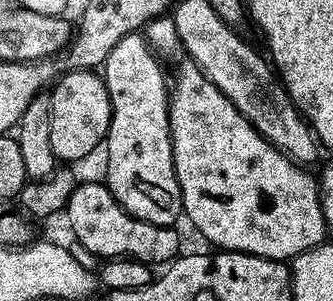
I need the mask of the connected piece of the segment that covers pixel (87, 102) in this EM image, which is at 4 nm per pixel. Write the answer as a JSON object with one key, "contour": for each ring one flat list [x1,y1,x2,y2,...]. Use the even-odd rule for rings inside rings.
{"contour":[[97,71,63,72,49,93,52,110,52,154,55,161,71,162,91,153,91,149,101,140,106,139,106,131,110,128,110,95,106,89,106,81]]}

